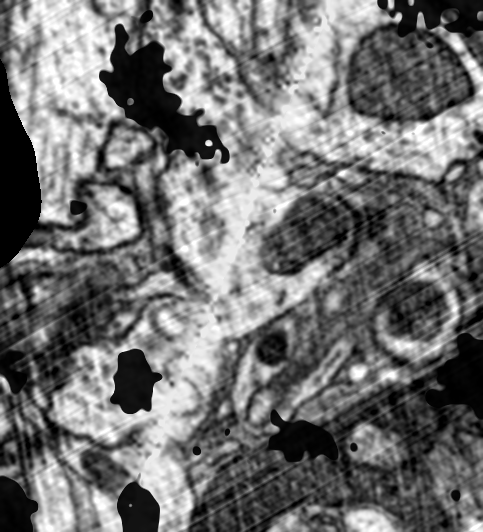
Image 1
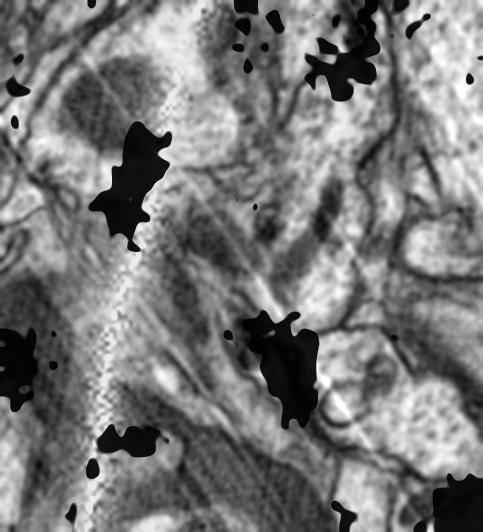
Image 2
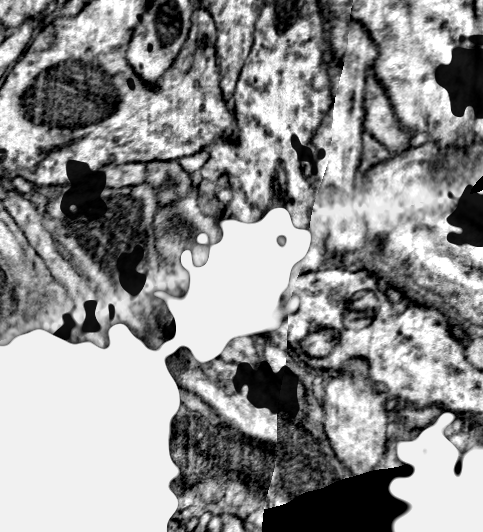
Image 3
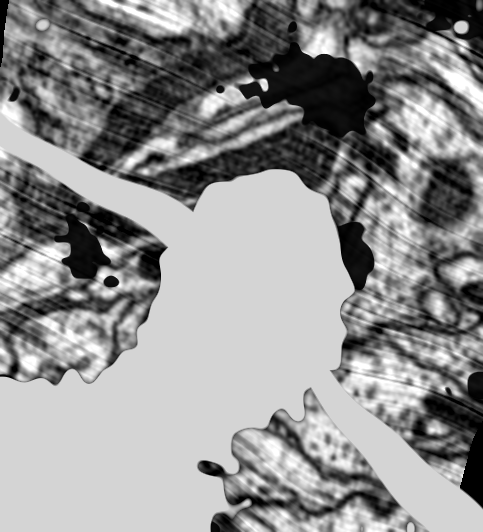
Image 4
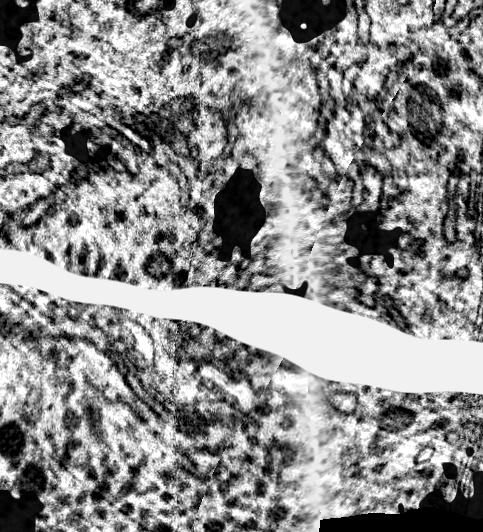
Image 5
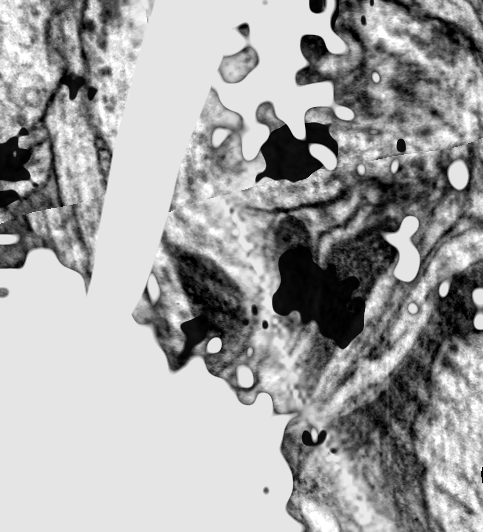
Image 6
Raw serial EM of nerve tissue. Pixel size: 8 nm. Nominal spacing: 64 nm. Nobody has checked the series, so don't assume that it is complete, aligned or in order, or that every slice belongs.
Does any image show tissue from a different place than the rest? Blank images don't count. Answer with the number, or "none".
5

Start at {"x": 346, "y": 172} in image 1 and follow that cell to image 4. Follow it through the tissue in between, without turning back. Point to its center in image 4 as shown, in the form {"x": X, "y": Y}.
{"x": 350, "y": 187}

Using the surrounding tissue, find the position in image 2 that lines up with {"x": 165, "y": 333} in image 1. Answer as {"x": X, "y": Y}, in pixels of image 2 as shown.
{"x": 370, "y": 361}

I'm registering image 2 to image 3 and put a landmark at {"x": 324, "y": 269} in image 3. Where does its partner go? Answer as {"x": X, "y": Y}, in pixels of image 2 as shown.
{"x": 346, "y": 329}

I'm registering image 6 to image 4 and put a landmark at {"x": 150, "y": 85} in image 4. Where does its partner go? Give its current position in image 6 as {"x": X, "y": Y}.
{"x": 381, "y": 436}

